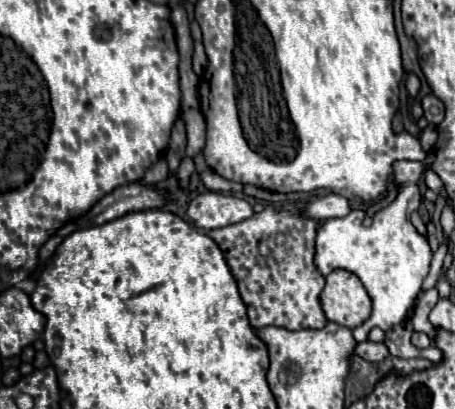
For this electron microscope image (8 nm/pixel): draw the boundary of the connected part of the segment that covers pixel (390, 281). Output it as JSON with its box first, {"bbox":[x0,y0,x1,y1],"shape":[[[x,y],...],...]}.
{"bbox":[316,161,432,341],"shape":[[[420,161],[394,163],[394,181],[400,185],[398,197],[394,203],[390,203],[386,209],[378,211],[372,217],[370,227],[362,223],[364,213],[360,209],[354,209],[342,219],[320,221],[316,229],[316,269],[324,277],[334,269],[344,269],[358,275],[372,299],[370,317],[360,327],[352,329],[352,335],[358,335],[358,341],[366,341],[372,327],[380,327],[388,333],[392,327],[404,323],[408,319],[408,313],[414,309],[414,303],[422,289],[422,281],[428,275],[432,259],[430,245],[420,233],[416,233],[416,229],[410,223],[410,213],[416,211],[422,201],[416,185],[422,171],[424,163]]]}

